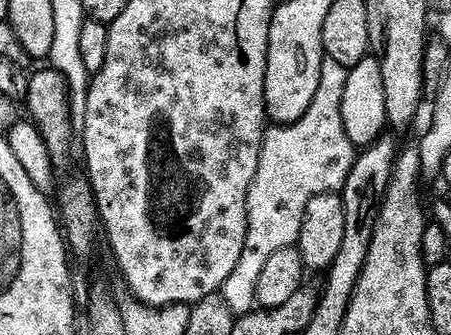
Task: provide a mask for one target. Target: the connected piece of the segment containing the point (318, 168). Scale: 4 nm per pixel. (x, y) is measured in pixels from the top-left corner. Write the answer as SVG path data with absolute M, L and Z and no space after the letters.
M324 58L318 80L318 92L310 100L310 108L298 120L272 124L265 129L258 168L248 189L248 223L242 256L234 264L234 272L226 276L218 293L224 297L233 314L248 313L257 305L255 288L258 272L274 252L295 247L307 201L316 194L339 191L358 153L357 147L342 128L342 91L346 89L348 67Z

